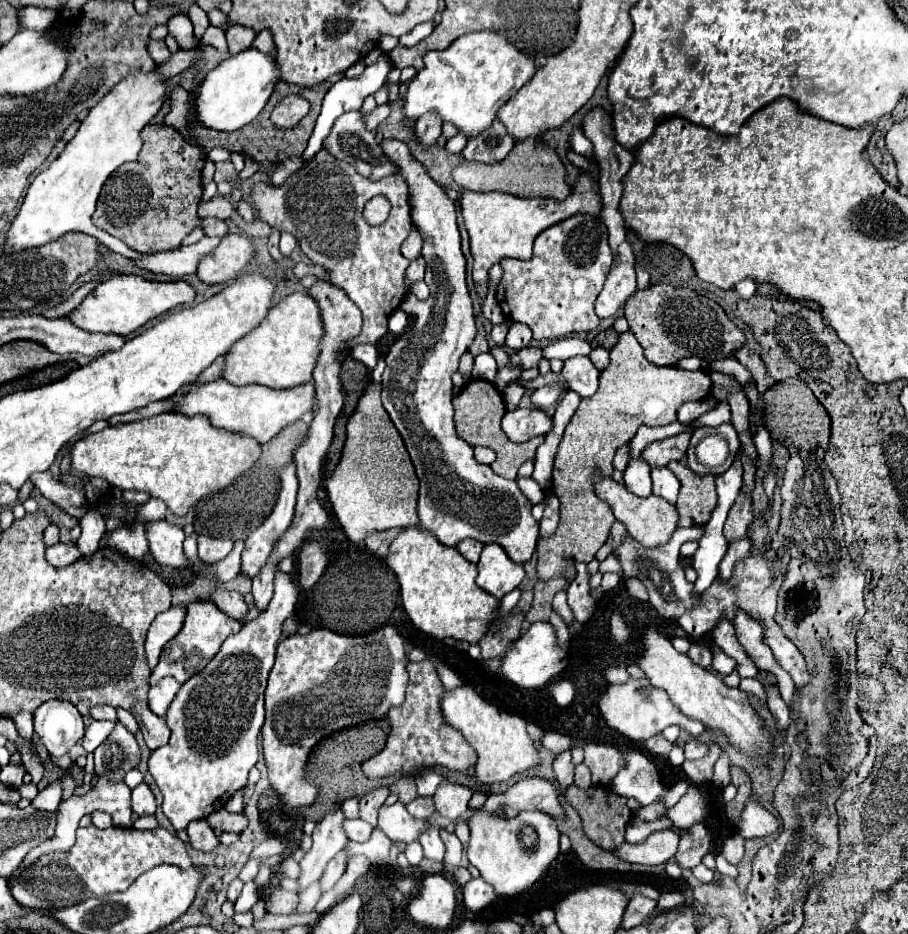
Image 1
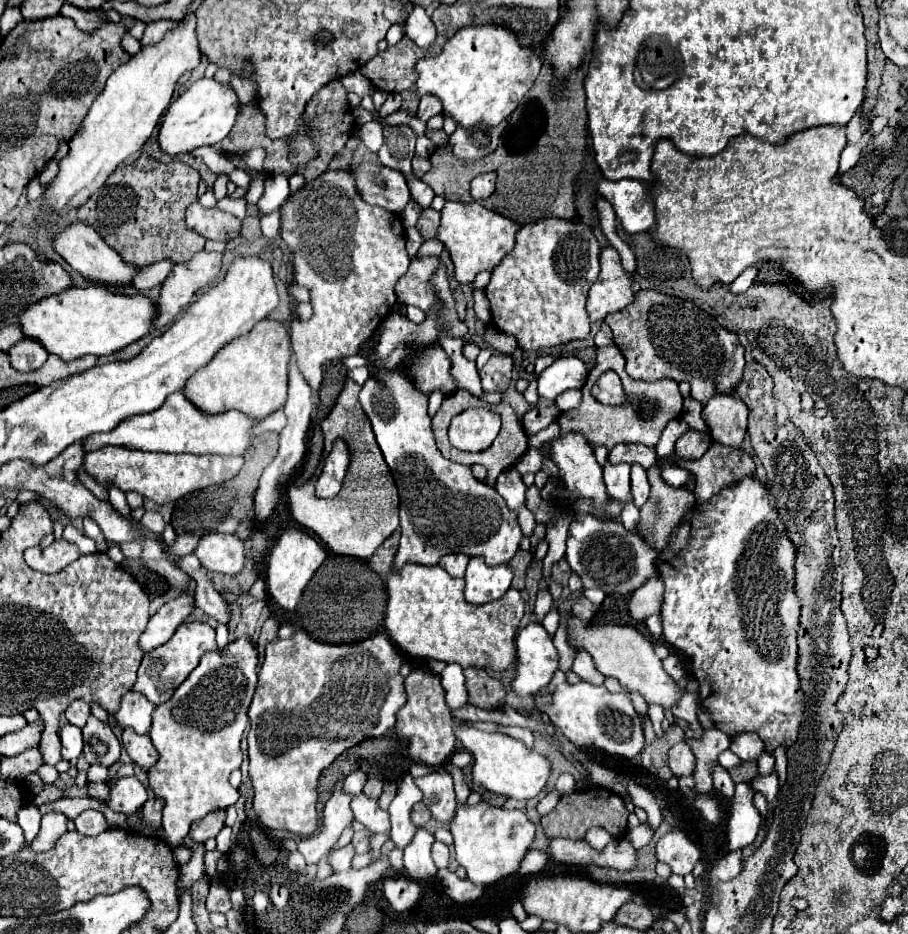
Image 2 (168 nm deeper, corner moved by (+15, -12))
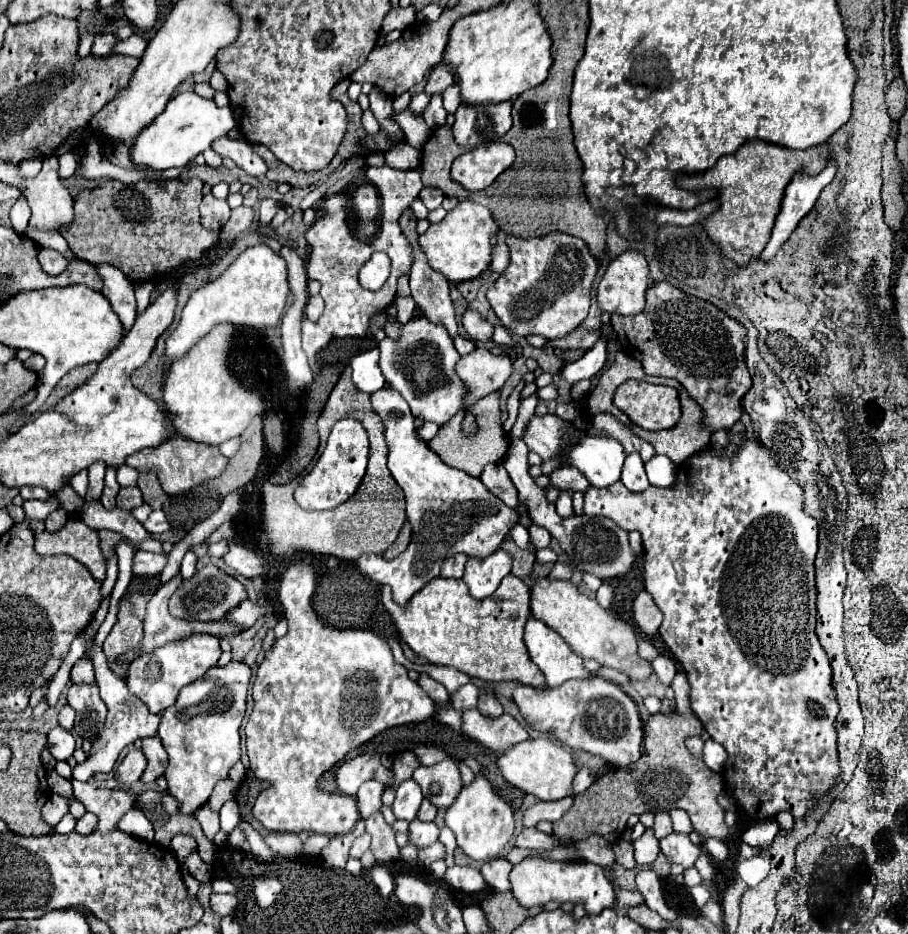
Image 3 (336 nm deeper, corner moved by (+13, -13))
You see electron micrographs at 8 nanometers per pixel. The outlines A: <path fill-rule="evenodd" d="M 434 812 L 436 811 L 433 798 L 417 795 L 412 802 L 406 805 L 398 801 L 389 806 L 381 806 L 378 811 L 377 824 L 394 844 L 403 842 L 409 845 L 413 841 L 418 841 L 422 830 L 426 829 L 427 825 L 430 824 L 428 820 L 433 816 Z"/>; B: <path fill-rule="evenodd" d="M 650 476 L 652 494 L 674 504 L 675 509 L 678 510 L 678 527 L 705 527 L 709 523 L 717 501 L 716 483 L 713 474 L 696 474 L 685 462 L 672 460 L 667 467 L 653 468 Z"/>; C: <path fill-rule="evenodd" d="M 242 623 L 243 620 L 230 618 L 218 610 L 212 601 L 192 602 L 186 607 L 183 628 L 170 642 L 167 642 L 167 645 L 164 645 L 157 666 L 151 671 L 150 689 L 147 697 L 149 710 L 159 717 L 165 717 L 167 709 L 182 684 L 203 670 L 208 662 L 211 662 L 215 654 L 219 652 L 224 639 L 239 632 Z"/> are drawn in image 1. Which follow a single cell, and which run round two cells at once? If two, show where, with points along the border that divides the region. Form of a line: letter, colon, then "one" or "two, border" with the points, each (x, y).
A: two, border (406, 805), (406, 809), (415, 817), (427, 821)
B: two, border (666, 467), (672, 472), (679, 483), (674, 503)
C: two, border (181, 685), (173, 677), (166, 675), (150, 686)

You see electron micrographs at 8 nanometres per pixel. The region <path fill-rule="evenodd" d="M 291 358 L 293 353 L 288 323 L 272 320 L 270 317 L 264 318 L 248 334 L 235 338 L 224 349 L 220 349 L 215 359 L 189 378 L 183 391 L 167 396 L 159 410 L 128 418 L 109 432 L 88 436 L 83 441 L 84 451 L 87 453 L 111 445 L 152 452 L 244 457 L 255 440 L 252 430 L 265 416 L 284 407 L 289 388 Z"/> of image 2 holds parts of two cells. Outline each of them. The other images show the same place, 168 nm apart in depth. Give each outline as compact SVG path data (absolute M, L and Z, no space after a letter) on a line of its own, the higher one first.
M270 319L260 320L248 334L235 338L224 349L219 350L215 359L191 376L184 388L188 401L208 413L221 414L227 410L240 410L248 416L263 419L276 410L282 409L287 400L289 388L289 366L293 358L288 323Z
M184 391L174 392L166 397L166 401L159 410L153 410L151 414L128 418L109 432L88 436L83 441L84 451L87 453L111 445L152 452L244 457L252 441L255 440L252 430L260 424L260 421L261 419L234 409L221 414L205 412L193 402L188 401Z

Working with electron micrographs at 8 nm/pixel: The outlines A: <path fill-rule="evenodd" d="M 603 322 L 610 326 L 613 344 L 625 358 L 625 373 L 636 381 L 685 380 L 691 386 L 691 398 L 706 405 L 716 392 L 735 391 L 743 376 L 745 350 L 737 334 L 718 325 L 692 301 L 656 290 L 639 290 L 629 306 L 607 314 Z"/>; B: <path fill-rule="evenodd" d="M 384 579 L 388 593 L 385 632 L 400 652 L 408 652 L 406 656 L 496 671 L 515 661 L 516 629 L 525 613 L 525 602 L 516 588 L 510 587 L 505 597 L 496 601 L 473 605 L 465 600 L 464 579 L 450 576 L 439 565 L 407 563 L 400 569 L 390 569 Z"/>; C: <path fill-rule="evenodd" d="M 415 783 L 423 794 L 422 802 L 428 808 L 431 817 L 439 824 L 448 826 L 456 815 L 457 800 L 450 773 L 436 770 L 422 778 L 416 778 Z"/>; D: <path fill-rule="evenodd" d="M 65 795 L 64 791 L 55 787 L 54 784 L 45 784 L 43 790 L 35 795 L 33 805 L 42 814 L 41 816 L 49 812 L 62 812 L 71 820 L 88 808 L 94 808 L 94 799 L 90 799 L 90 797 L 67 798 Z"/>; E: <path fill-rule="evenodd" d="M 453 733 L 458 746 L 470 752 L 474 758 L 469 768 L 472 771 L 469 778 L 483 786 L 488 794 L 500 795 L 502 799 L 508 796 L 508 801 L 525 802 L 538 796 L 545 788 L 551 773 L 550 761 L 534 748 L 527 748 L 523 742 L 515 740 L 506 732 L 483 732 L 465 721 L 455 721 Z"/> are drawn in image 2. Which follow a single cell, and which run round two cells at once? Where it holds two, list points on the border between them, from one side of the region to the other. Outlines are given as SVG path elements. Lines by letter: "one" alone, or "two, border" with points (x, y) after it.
A: one
B: one
C: one
D: two, border (66, 797), (44, 801), (36, 806)
E: one

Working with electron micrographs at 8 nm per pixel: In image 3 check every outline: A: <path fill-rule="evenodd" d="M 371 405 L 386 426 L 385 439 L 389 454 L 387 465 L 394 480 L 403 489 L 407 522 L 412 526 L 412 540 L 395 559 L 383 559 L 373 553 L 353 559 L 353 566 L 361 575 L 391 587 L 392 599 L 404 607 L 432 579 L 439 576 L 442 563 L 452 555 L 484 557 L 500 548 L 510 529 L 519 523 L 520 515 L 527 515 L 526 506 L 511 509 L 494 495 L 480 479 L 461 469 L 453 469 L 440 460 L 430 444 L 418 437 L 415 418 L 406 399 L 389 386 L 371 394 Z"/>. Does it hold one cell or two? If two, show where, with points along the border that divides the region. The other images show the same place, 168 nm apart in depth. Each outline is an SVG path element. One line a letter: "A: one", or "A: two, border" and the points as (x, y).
A: one

